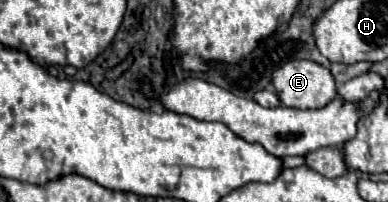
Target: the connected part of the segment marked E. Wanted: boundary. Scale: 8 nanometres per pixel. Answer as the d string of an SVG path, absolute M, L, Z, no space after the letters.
M291 60L279 66L271 78L283 106L321 108L337 96L331 72L311 60Z

